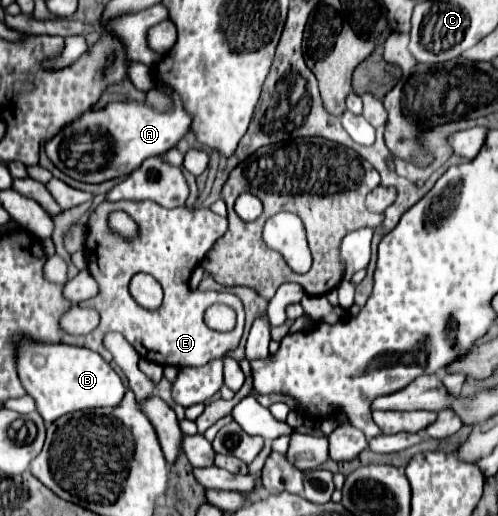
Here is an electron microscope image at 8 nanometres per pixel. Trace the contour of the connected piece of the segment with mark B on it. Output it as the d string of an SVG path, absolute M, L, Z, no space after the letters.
M22 339L18 343L16 365L24 389L36 399L38 413L46 423L52 423L72 411L116 407L116 403L120 403L126 393L126 387L122 385L116 371L90 349L72 345L42 345Z

